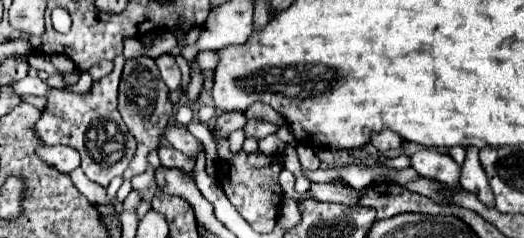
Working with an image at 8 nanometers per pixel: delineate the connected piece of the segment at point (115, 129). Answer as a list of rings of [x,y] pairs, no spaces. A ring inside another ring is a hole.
[[[123,54],[117,56],[117,60],[113,60],[113,72],[93,82],[93,90],[87,96],[77,96],[53,88],[47,96],[47,106],[35,126],[37,136],[41,136],[45,144],[63,144],[75,148],[81,154],[81,168],[85,176],[105,188],[115,176],[121,176],[125,172],[137,150],[137,142],[133,140],[133,136],[129,136],[129,130],[125,128],[125,122],[117,112],[117,86],[123,62]]]

